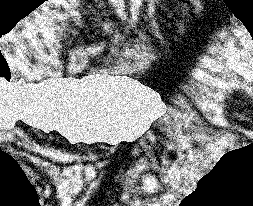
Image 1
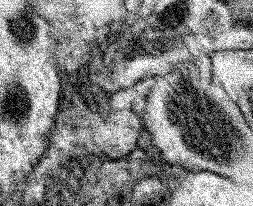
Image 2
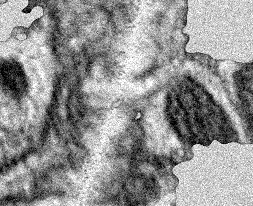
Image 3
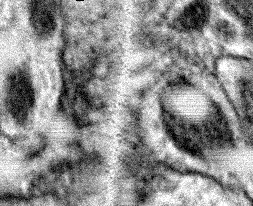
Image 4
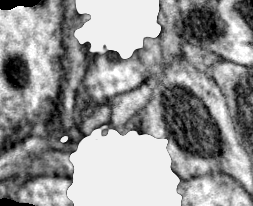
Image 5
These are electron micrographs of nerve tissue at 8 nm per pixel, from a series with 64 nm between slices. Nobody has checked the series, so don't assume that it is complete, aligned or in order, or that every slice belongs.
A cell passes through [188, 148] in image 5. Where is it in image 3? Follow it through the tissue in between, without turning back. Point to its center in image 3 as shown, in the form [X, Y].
[191, 120]

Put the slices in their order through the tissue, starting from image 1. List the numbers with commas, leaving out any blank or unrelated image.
1, 2, 4, 3, 5

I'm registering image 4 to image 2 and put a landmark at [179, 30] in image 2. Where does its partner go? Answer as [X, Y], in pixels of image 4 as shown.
[192, 33]

